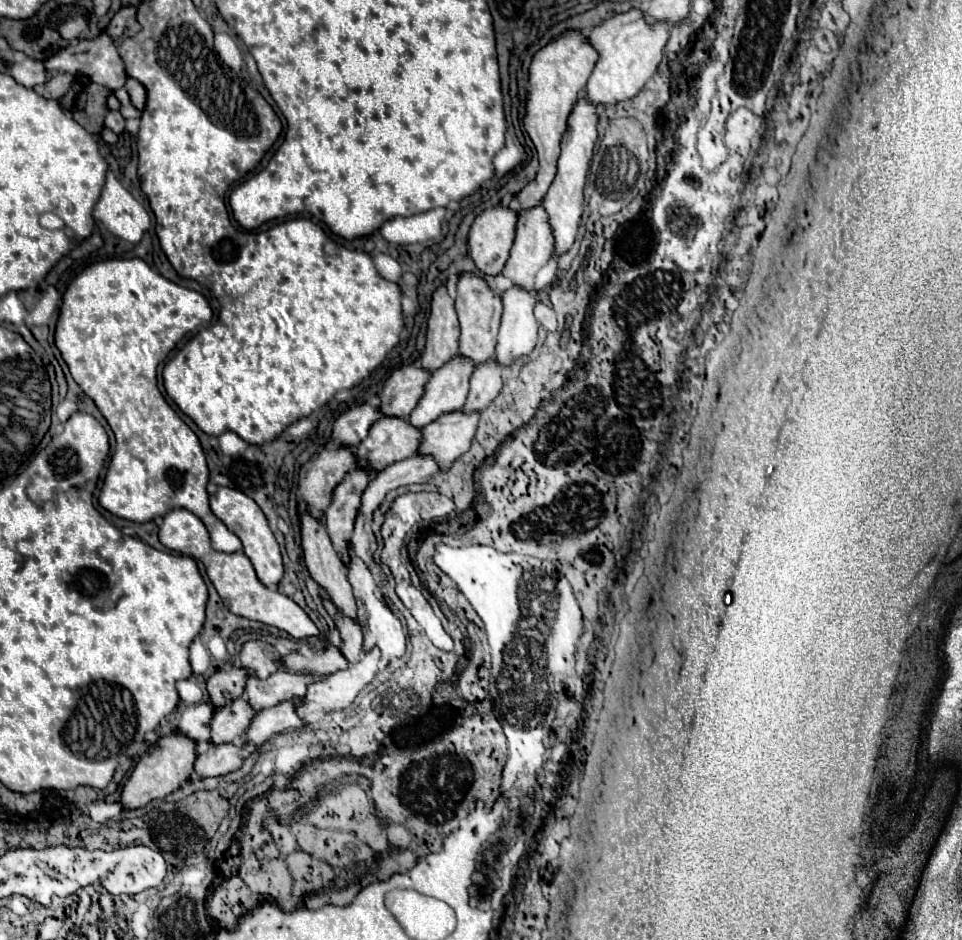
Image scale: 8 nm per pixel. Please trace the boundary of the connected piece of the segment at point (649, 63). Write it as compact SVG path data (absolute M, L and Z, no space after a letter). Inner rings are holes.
M635 7L613 15L591 29L589 41L599 51L599 61L587 81L587 95L597 105L611 105L635 97L647 79L651 79L657 71L663 57L663 47L669 41L669 25L647 25L647 21L643 21L643 9Z

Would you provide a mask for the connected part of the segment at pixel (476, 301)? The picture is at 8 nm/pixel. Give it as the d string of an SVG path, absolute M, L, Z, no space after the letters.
M465 271L457 283L457 299L455 299L455 309L459 315L461 323L461 339L459 339L459 353L467 355L469 359L477 363L491 359L495 355L495 345L497 345L497 329L501 321L501 311L503 303L501 297L495 295L495 291L489 287L485 277L473 271Z

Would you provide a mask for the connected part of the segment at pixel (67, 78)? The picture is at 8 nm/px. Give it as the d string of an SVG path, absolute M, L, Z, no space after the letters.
M57 73L57 75L53 75L43 87L37 85L35 91L37 91L39 95L49 97L49 99L59 99L59 97L63 97L63 95L73 87L73 81L75 81L75 79L73 79L69 73Z

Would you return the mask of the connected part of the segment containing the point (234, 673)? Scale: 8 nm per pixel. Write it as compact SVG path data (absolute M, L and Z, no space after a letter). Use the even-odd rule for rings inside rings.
M231 665L227 671L217 671L209 681L207 681L207 691L215 707L223 707L237 699L243 693L243 685L247 683L247 669L241 665Z

